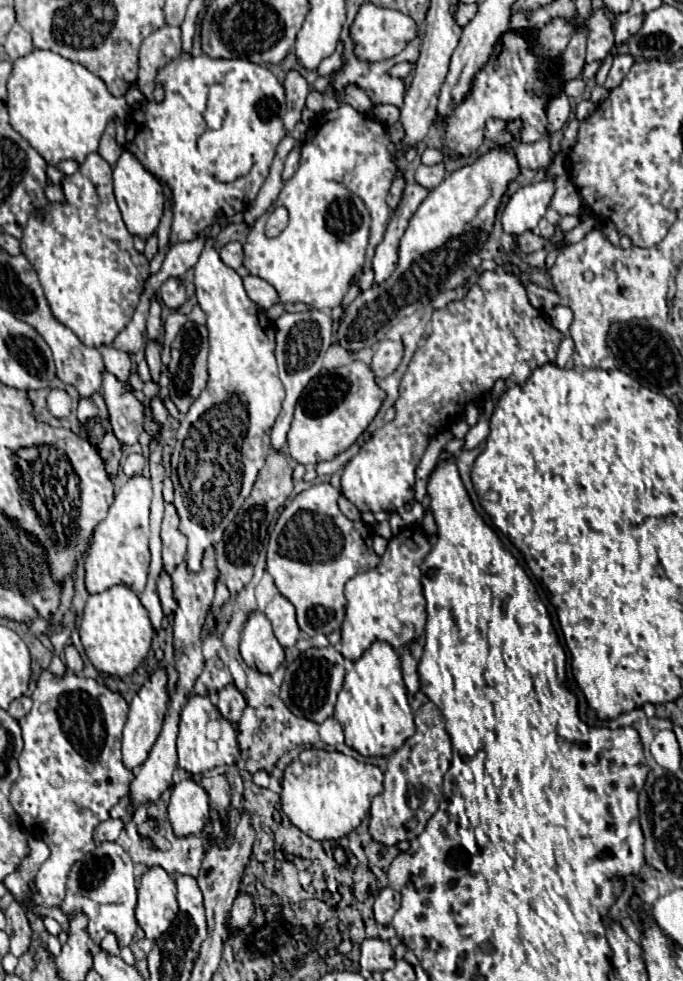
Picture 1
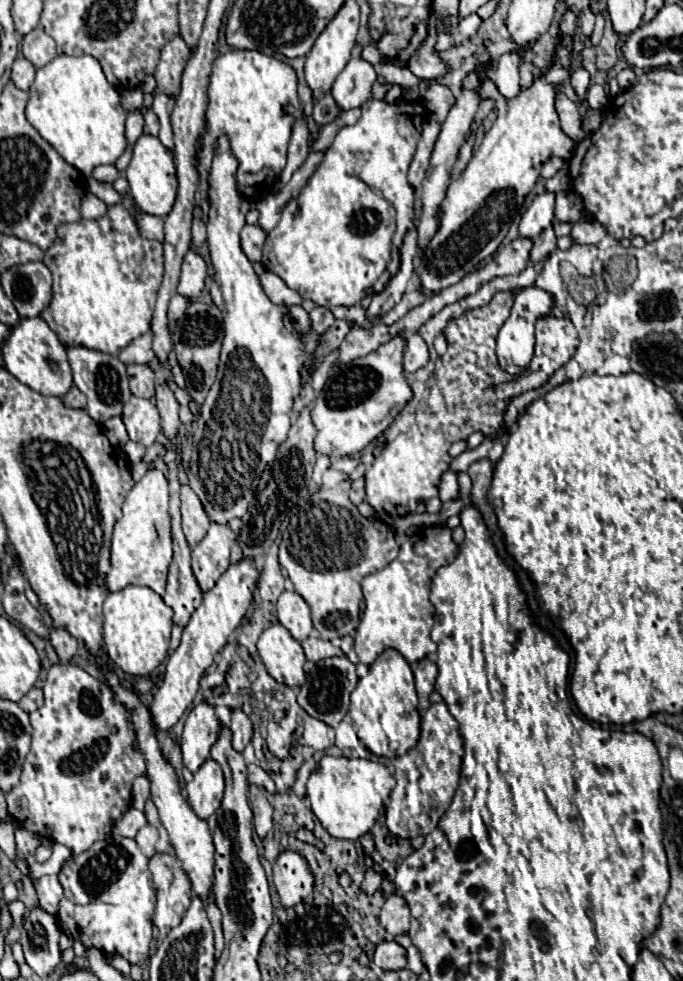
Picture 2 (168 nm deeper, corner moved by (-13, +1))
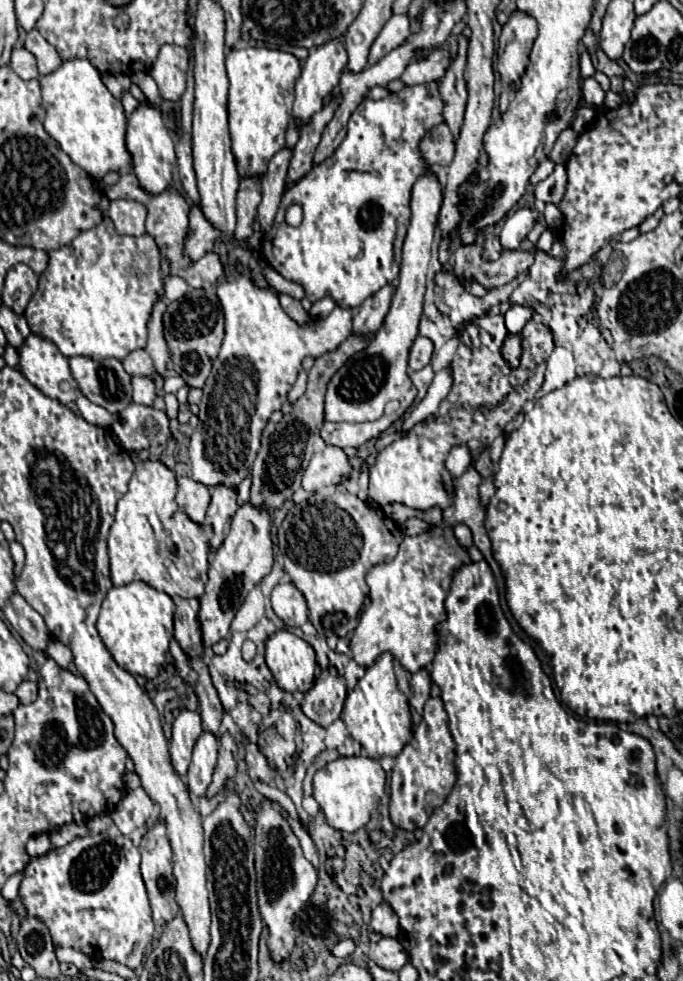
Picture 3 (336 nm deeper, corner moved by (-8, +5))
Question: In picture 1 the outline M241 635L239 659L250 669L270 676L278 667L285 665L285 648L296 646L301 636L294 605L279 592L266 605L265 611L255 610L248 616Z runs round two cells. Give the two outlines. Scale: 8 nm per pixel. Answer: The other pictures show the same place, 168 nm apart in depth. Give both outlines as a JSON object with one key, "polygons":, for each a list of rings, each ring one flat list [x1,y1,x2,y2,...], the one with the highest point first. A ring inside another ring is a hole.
{"polygons":[[[280,592,265,607,266,618,269,619,273,633,282,647,296,646,301,631,297,623,295,607]],[[255,610,248,616,241,635,239,659,245,666,270,676,276,672,278,667,285,665,286,650,274,636,272,625,263,611]]]}

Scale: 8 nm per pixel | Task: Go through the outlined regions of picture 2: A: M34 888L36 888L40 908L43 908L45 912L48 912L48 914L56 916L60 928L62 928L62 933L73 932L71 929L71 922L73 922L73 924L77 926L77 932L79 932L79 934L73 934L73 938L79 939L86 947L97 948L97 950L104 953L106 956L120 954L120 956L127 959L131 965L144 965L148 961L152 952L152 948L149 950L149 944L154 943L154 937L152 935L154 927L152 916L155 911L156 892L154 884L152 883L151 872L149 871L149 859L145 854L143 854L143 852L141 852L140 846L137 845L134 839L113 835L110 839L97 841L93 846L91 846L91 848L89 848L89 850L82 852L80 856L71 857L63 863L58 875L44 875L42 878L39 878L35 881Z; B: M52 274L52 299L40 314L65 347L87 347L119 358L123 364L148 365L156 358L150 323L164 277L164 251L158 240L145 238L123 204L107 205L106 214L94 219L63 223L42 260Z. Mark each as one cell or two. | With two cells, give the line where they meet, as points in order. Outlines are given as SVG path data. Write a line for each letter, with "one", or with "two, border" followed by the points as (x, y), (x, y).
A: two, border (58, 875), (63, 896), (56, 915)
B: two, border (150, 328), (125, 345), (117, 353), (116, 357)

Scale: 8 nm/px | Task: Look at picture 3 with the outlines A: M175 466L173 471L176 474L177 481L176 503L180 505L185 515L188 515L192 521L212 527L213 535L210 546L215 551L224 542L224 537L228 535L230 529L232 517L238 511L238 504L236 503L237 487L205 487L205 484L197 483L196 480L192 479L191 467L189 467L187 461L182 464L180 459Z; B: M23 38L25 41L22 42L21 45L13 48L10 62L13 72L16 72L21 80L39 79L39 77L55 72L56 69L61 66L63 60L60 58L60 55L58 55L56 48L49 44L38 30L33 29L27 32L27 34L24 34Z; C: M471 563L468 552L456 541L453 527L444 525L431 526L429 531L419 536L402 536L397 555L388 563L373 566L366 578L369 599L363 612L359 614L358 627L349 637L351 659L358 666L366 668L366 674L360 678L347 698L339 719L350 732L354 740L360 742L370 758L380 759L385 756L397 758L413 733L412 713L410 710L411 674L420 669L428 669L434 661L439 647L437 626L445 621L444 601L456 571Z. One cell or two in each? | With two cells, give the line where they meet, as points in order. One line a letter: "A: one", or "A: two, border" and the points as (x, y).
A: two, border (210, 488), (210, 500), (202, 520), (203, 522)
B: two, border (20, 45), (24, 46), (35, 57), (39, 76)
C: two, border (366, 668), (384, 651), (388, 651), (411, 673)

